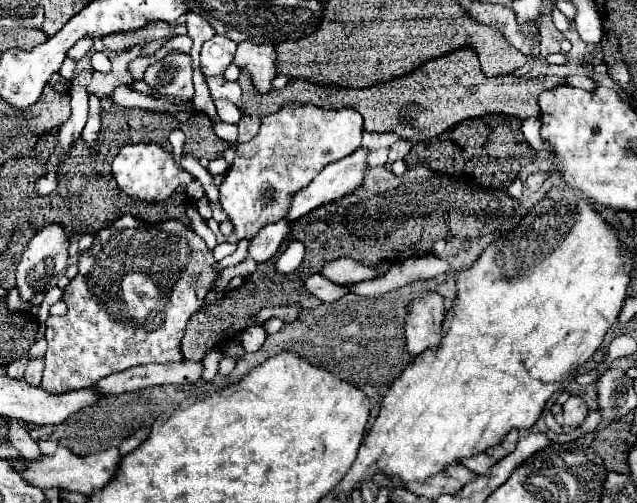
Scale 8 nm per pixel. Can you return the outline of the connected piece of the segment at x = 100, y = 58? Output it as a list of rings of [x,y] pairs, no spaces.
[[[93,53],[91,63],[93,63],[93,69],[103,71],[103,73],[109,73],[109,69],[111,69],[111,61],[109,61],[109,57],[105,53]]]

